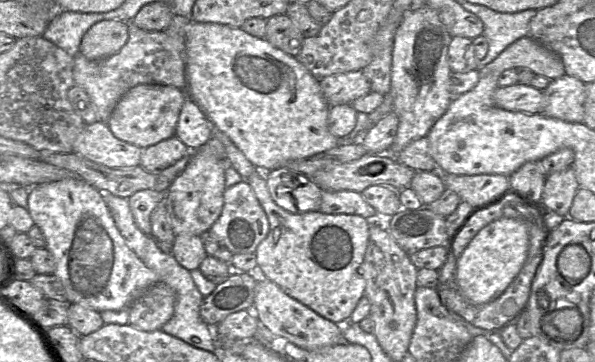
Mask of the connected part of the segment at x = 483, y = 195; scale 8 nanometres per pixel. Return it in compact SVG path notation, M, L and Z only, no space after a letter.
M441 173L446 189L454 191L461 199L473 207L482 207L495 203L511 189L509 178L502 174L455 175Z

